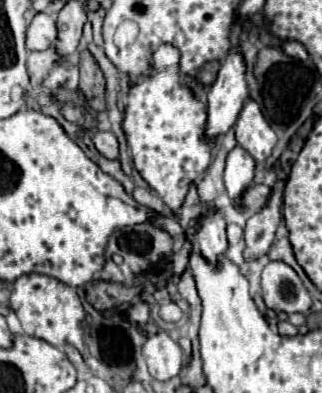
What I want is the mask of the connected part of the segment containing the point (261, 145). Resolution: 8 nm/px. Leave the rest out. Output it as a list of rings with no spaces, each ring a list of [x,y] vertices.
[[[247,100],[239,114],[235,124],[235,138],[239,146],[243,146],[257,162],[265,162],[277,144],[277,134],[253,100]]]

